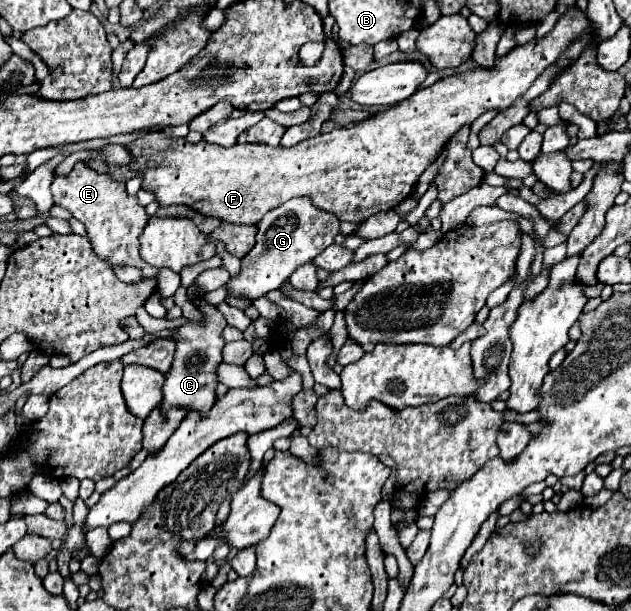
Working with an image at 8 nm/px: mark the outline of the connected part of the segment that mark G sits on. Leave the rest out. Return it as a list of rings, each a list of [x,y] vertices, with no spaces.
[[[301,196],[291,198],[285,204],[267,212],[257,228],[259,232],[255,248],[247,254],[247,258],[241,260],[239,276],[231,278],[225,284],[227,290],[235,296],[259,298],[265,296],[269,290],[279,288],[291,276],[291,272],[295,272],[297,266],[313,260],[329,244],[333,244],[335,236],[341,230],[341,220],[335,214],[313,206],[309,196]]]

